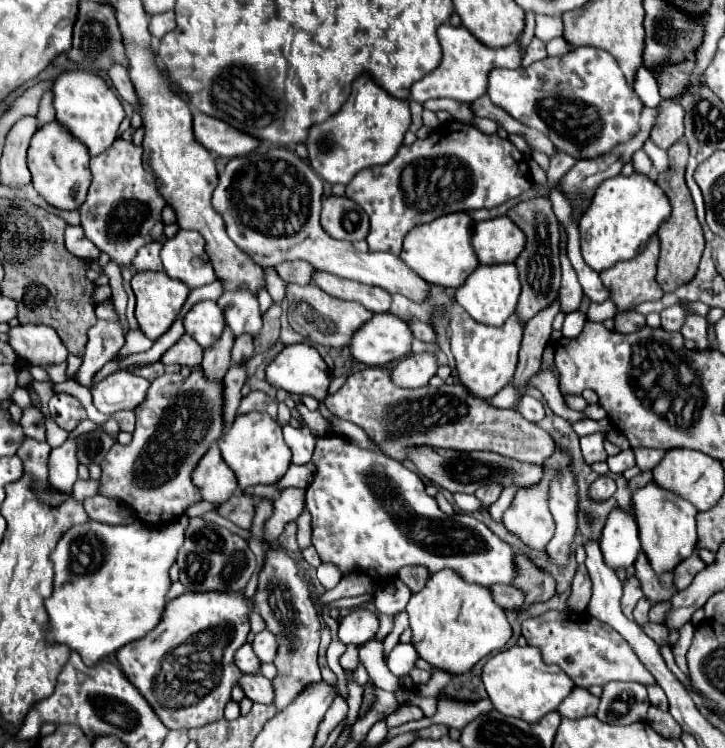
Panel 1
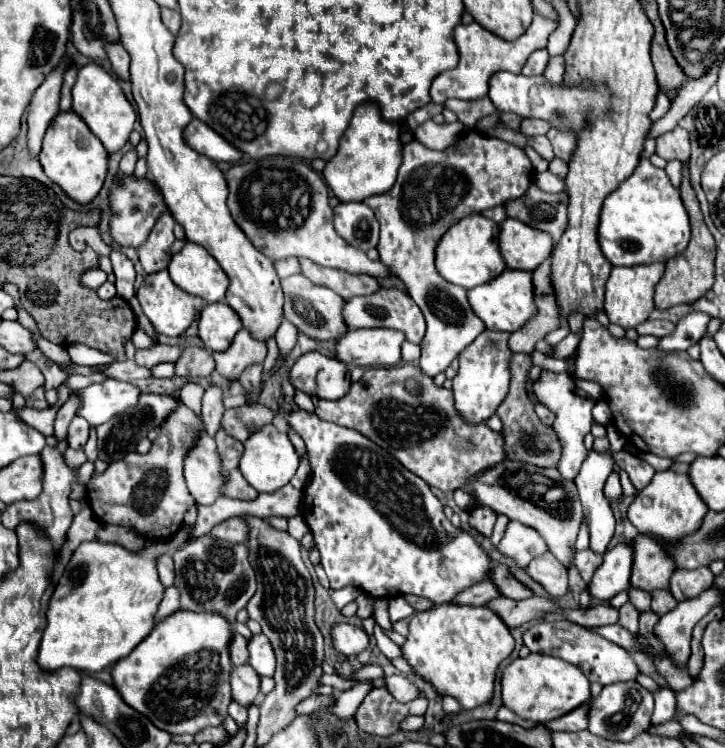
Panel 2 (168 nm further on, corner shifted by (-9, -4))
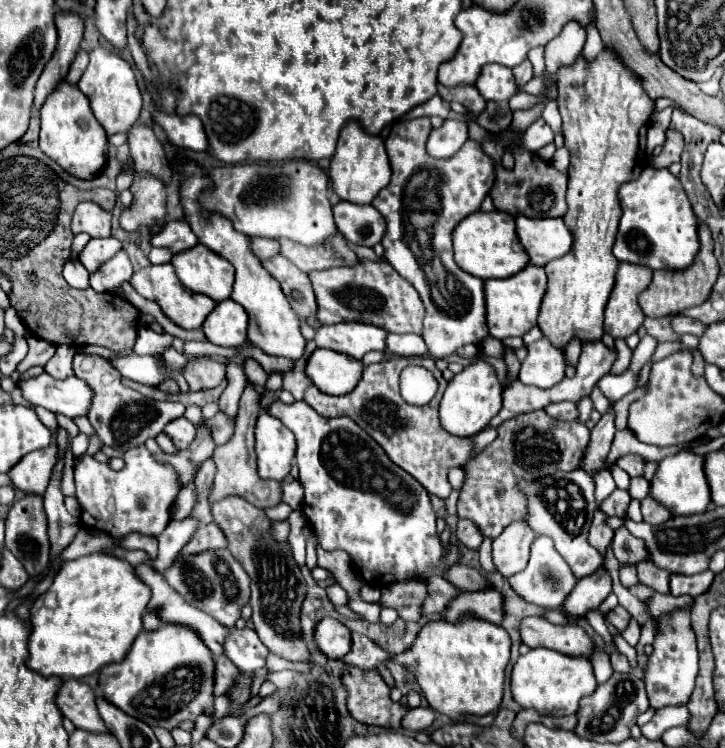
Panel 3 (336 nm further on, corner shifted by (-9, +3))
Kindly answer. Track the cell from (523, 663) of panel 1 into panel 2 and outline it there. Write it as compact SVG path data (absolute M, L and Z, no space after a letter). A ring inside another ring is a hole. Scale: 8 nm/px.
M530 653L524 659L518 657L504 669L502 699L504 705L512 709L516 715L532 719L536 723L546 723L574 711L580 705L586 705L592 699L592 695L590 695L590 681L578 667L572 667L570 663L564 663L562 659L550 655Z

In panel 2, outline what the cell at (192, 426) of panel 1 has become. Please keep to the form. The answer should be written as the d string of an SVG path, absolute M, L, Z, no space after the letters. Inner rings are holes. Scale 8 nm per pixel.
M180 403L180 407L158 431L160 435L152 443L150 453L128 453L124 459L110 463L104 473L94 473L86 483L88 505L100 523L130 527L152 541L164 541L180 531L188 507L194 505L184 483L182 465L188 447L196 441L196 435L204 433L200 417L194 415L184 403Z

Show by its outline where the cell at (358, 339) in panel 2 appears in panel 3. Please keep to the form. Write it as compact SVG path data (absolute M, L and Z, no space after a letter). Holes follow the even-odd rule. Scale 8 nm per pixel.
M340 322L332 326L322 326L316 330L316 344L318 348L328 348L334 352L342 352L356 360L370 350L386 350L388 332L374 324L360 324L360 322Z

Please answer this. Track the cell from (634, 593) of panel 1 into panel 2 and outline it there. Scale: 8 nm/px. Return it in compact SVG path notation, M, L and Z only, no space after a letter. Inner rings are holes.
M626 603L620 607L620 625L628 629L630 633L638 633L638 609L632 603Z

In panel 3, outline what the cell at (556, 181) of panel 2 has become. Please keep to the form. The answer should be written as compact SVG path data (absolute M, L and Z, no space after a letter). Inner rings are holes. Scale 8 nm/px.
M566 148L556 150L556 154L554 154L554 158L550 160L550 164L552 164L556 170L566 172L566 170L568 170L568 164L570 164L570 154L568 154L568 150L566 150Z

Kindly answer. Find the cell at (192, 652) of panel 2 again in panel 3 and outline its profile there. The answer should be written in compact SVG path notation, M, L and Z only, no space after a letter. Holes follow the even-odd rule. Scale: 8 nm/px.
M160 624L158 630L142 632L126 658L120 664L108 664L100 670L100 692L102 696L124 710L126 714L144 720L146 724L162 726L168 730L174 730L184 720L196 720L200 714L204 714L206 708L214 706L212 686L214 686L214 656L208 650L208 646L192 632L192 628L184 628L180 624Z

